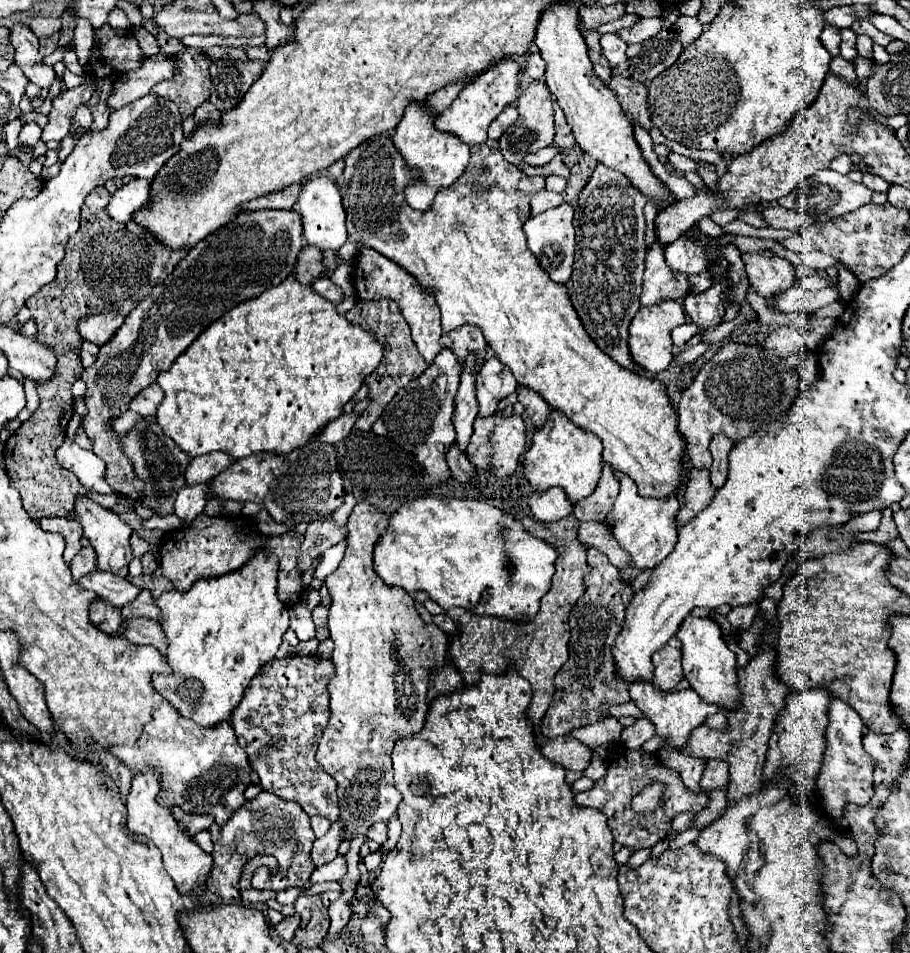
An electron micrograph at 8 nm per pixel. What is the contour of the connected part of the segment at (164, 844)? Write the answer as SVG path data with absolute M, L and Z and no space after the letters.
M146 768L144 772L138 772L134 778L132 778L132 788L130 788L130 794L126 798L126 808L128 808L128 830L132 834L138 834L138 836L144 836L148 840L152 840L160 852L162 852L162 860L164 860L164 866L168 870L168 874L172 876L176 888L180 894L188 894L192 896L192 892L196 888L200 888L204 882L206 882L206 876L210 872L210 866L212 866L212 856L206 854L194 840L190 834L186 834L174 814L172 814L172 808L166 808L166 806L160 806L156 802L156 796L158 792L162 790L162 780L160 780L160 772L156 768Z

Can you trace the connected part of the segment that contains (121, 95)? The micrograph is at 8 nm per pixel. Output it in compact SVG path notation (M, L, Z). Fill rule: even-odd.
M156 54L156 56L146 58L138 70L128 72L116 82L116 88L108 100L108 108L110 110L122 108L136 98L146 96L158 82L172 80L174 74L178 72L176 66L178 66L176 56Z

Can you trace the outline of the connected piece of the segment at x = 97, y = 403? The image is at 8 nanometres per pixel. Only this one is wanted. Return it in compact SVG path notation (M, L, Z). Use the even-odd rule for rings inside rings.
M242 212L234 224L198 242L180 260L178 268L124 318L118 332L100 348L96 362L80 372L80 380L86 382L86 416L82 418L82 428L92 440L96 456L106 462L106 482L118 496L142 502L144 482L136 476L132 460L122 450L124 436L110 422L122 416L136 394L148 388L160 370L168 370L206 326L242 300L254 298L290 276L302 248L304 236L298 212Z

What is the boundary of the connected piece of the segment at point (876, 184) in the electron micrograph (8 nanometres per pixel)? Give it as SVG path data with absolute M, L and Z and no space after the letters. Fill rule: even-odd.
M864 172L864 174L862 174L862 182L864 182L870 190L876 190L876 192L886 192L888 186L890 186L890 184L886 184L880 176L874 176L874 174L870 174L870 172Z

